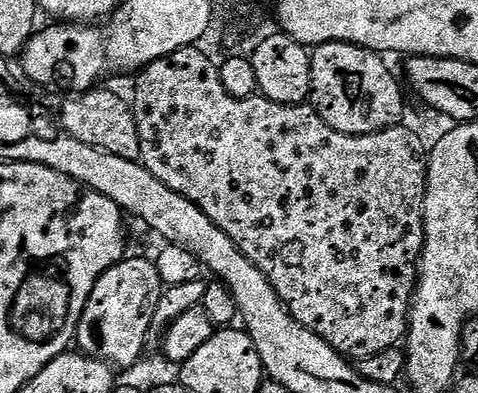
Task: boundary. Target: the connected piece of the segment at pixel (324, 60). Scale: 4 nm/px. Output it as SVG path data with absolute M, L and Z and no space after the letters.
M328 42L316 47L311 57L311 105L317 115L328 126L344 134L374 134L385 130L388 126L402 125L405 114L405 98L401 95L401 86L395 75L389 71L389 66L382 55L364 50L362 46L347 44L346 42Z

